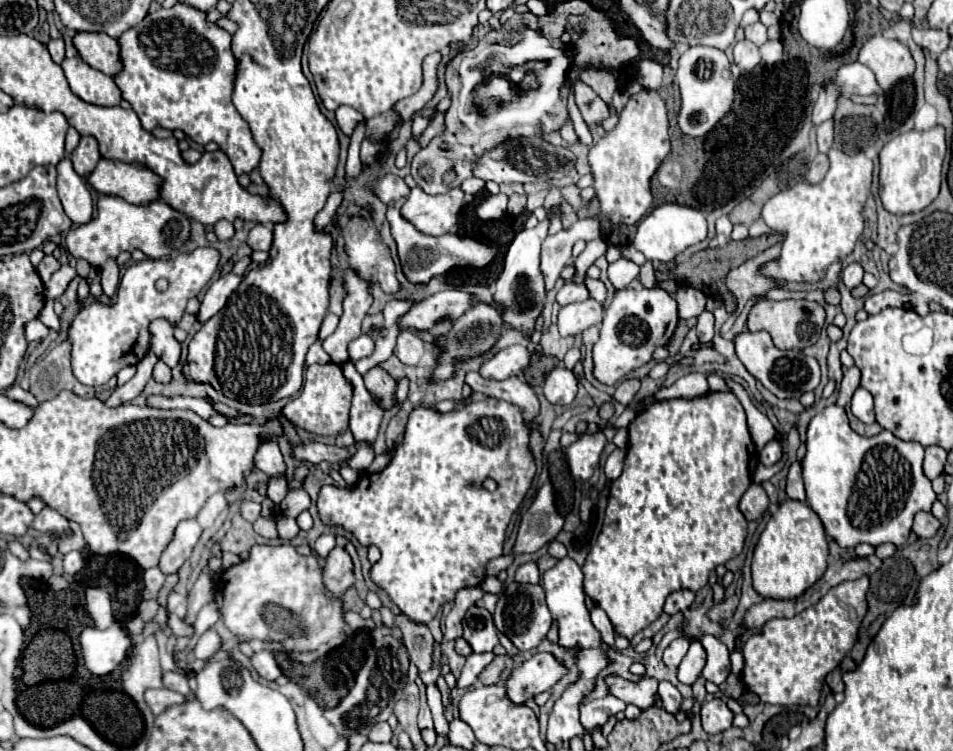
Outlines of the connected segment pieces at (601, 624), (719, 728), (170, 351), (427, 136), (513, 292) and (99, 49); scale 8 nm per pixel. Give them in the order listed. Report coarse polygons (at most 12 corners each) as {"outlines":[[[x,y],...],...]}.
{"outlines":[[[599,607],[591,609],[591,623],[613,649],[615,633],[609,617]],[[723,699],[701,705],[701,723],[707,733],[731,727],[733,713]],[[167,319],[149,325],[151,351],[168,366],[176,366],[181,345]],[[443,113],[431,121],[421,135],[419,145],[425,147],[435,135],[439,135],[443,125]],[[551,215],[515,235],[493,301],[511,329],[533,335],[545,289],[539,251]],[[77,33],[79,57],[105,75],[121,69],[117,41],[105,33]]]}

